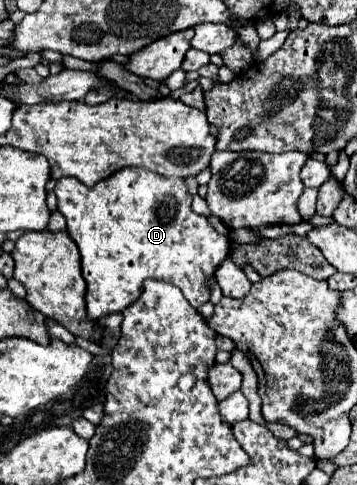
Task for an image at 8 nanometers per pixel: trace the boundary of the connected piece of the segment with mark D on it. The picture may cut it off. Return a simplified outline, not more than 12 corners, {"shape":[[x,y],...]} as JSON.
{"shape":[[126,166],[54,194],[92,320],[146,278],[194,308],[230,250],[184,178]]}

